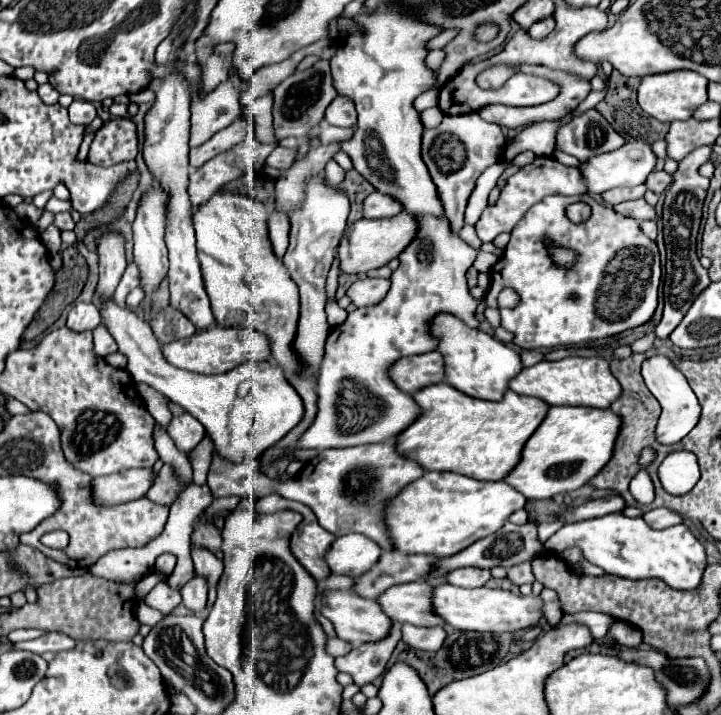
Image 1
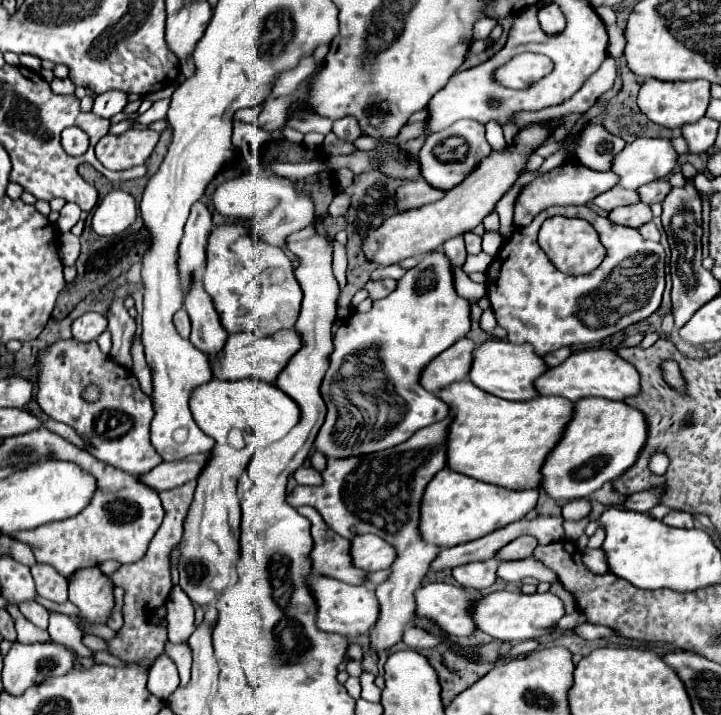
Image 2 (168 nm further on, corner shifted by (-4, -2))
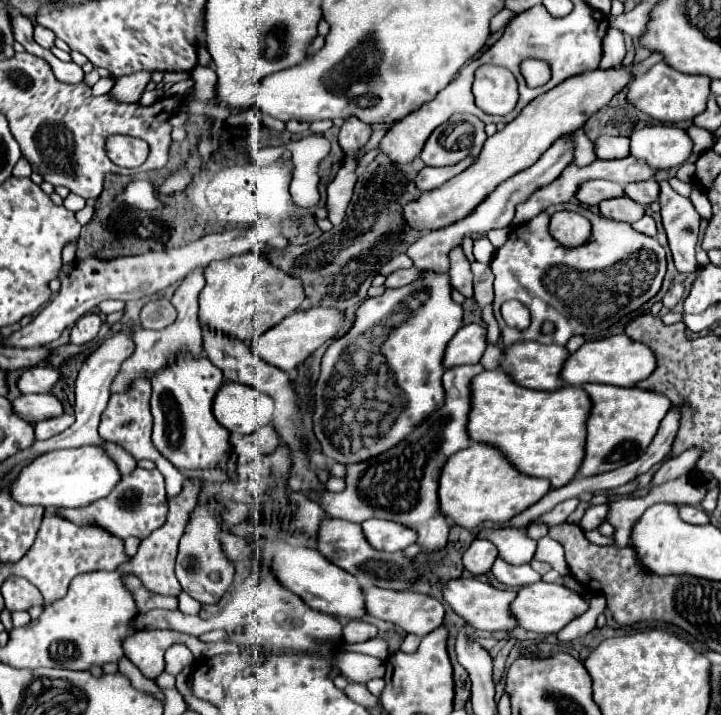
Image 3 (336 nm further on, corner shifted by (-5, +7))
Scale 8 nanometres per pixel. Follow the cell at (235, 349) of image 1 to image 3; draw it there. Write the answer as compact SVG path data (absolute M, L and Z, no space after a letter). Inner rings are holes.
M311 307L307 311L297 311L289 317L285 317L281 323L277 323L273 329L257 337L255 349L261 355L261 359L269 361L271 365L291 373L297 369L315 349L319 349L325 341L335 339L343 333L343 321L345 313L339 309L329 309L329 307Z

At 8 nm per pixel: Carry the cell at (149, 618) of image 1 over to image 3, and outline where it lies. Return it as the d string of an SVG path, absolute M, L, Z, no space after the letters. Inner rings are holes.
M177 643L177 645L169 647L167 653L165 653L165 663L167 663L167 665L165 665L165 671L167 671L169 675L177 677L193 659L195 659L193 653L191 653L185 645Z

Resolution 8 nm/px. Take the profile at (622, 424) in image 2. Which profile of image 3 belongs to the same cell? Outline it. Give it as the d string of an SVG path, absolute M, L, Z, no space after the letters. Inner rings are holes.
M587 383L583 385L583 389L589 393L593 409L587 421L587 447L579 475L599 475L635 461L653 441L659 423L671 405L665 395L637 387L625 389L615 385Z

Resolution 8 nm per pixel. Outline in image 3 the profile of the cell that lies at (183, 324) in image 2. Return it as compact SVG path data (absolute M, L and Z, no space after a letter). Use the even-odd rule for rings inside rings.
M153 299L145 303L139 313L143 329L165 329L175 321L175 317L177 317L177 311L167 299Z

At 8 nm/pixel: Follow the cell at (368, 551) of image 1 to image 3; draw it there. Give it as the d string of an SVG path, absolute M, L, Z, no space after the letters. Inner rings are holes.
M367 519L361 527L367 541L381 551L401 551L417 541L417 533L411 527L387 519Z

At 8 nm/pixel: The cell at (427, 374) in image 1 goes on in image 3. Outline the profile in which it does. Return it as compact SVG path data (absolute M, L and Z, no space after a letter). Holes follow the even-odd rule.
M479 323L463 325L455 337L449 341L449 347L445 351L445 367L453 365L467 365L467 363L479 363L487 347L487 329Z

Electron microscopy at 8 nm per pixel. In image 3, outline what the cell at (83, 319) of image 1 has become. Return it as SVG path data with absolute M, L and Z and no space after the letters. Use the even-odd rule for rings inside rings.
M89 313L89 315L81 317L81 321L77 321L73 325L69 343L73 343L73 345L85 345L85 343L89 343L91 339L97 337L99 329L101 329L101 317L97 313Z

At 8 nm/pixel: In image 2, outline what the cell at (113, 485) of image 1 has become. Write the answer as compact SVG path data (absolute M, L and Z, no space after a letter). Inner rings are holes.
M194 454L184 460L162 462L156 468L152 468L150 472L142 474L140 482L156 492L172 490L172 488L182 486L184 482L196 478L200 474L200 470L204 468L206 460L208 460L208 454Z

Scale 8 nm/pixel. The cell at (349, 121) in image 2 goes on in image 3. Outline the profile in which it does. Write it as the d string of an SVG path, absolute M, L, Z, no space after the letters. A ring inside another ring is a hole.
M355 117L345 119L341 133L339 133L339 145L341 145L341 151L345 153L345 157L355 157L359 161L359 157L361 157L359 151L365 147L371 133L373 133L371 125L357 121Z

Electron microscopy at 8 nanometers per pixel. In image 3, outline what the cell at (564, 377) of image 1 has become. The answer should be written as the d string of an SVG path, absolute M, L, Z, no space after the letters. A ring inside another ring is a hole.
M625 333L613 335L601 341L587 341L581 345L565 363L561 379L567 385L585 385L585 383L607 383L617 387L635 387L639 381L647 379L657 367L657 359L651 347L645 343L629 339Z

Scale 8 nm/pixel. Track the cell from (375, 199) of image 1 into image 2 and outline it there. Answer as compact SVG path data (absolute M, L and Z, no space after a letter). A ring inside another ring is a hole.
M414 180L414 182L404 182L396 194L394 194L394 206L398 212L404 210L412 210L412 208L420 208L424 204L432 204L436 200L440 200L444 196L444 192L428 186L428 182Z

